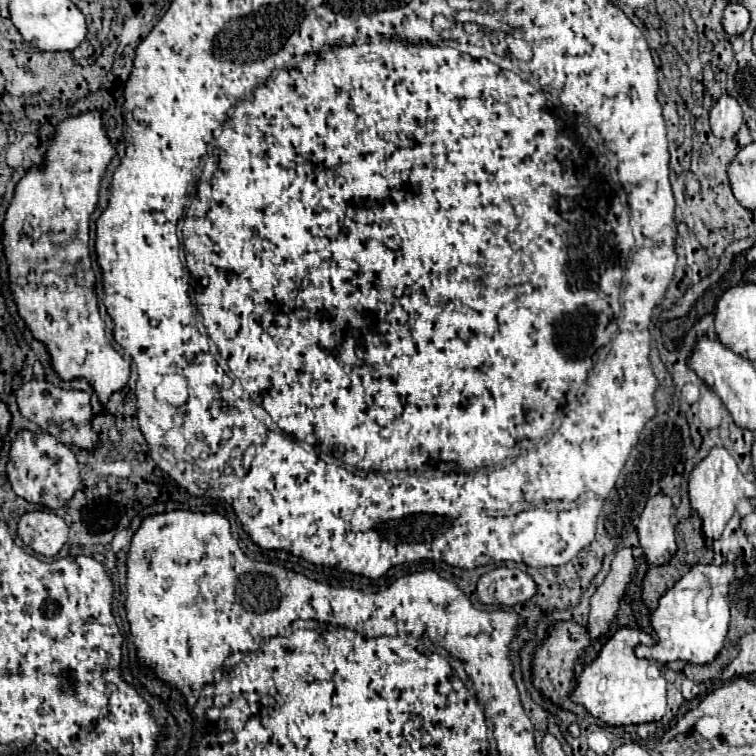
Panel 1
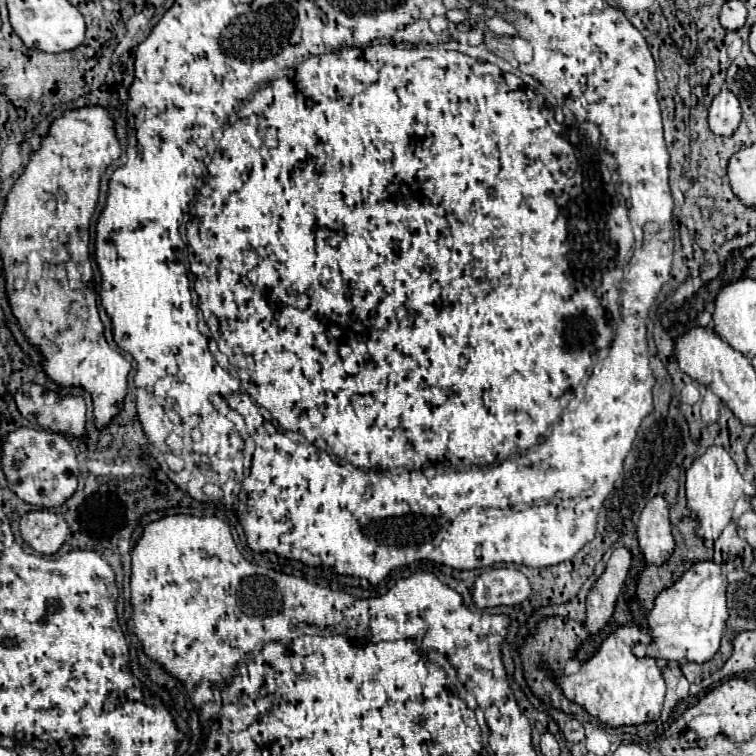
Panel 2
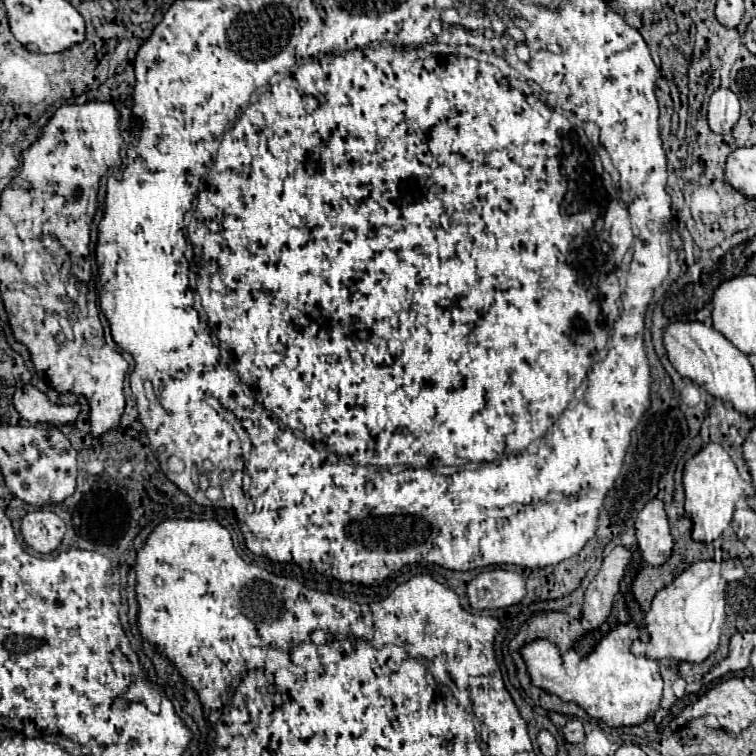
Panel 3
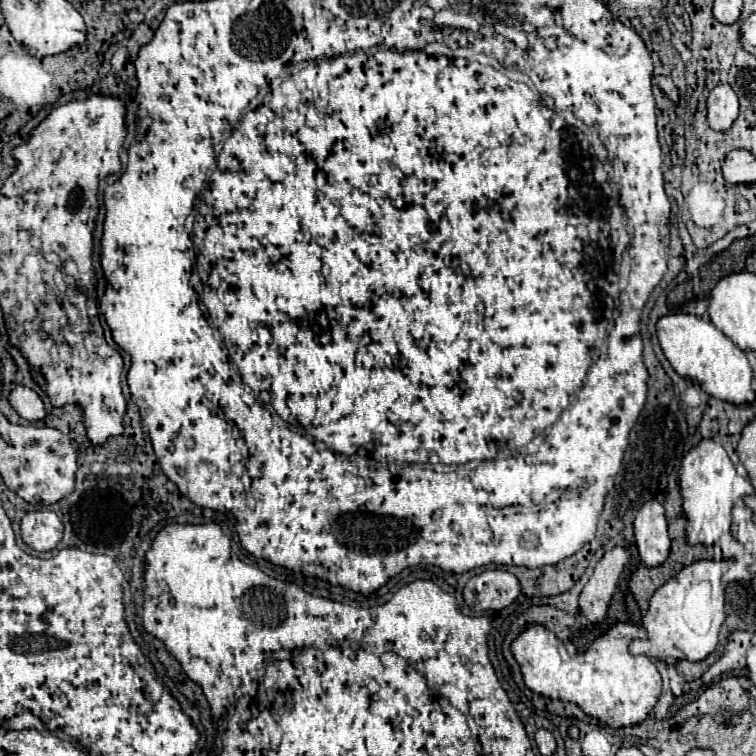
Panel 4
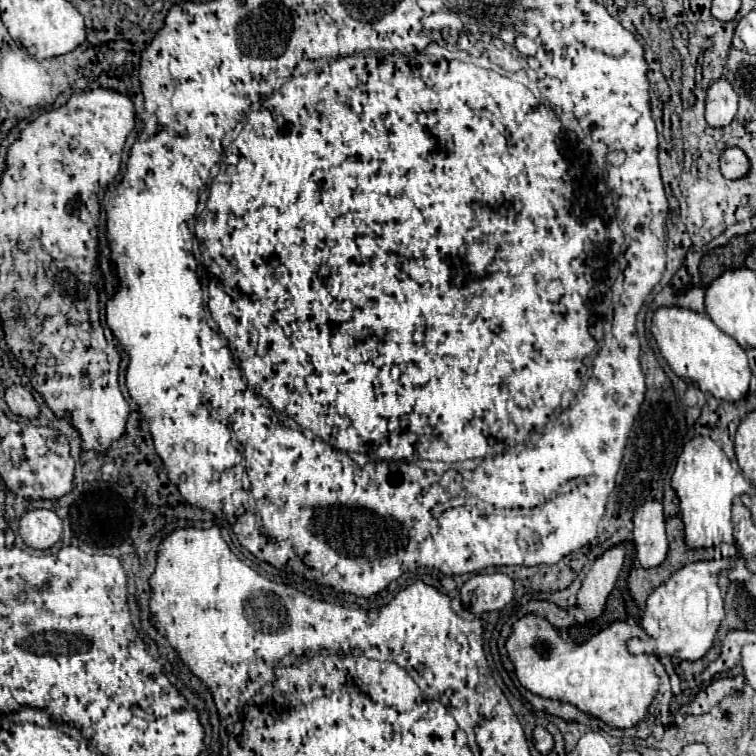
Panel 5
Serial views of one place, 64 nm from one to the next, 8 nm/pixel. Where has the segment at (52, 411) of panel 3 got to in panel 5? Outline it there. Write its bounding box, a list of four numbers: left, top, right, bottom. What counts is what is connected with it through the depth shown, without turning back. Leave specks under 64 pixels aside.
[6,386,40,420]

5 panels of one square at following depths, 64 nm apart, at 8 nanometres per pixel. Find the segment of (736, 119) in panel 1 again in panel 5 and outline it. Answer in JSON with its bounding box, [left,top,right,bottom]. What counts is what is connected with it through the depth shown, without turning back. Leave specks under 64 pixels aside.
[706,80,738,128]

